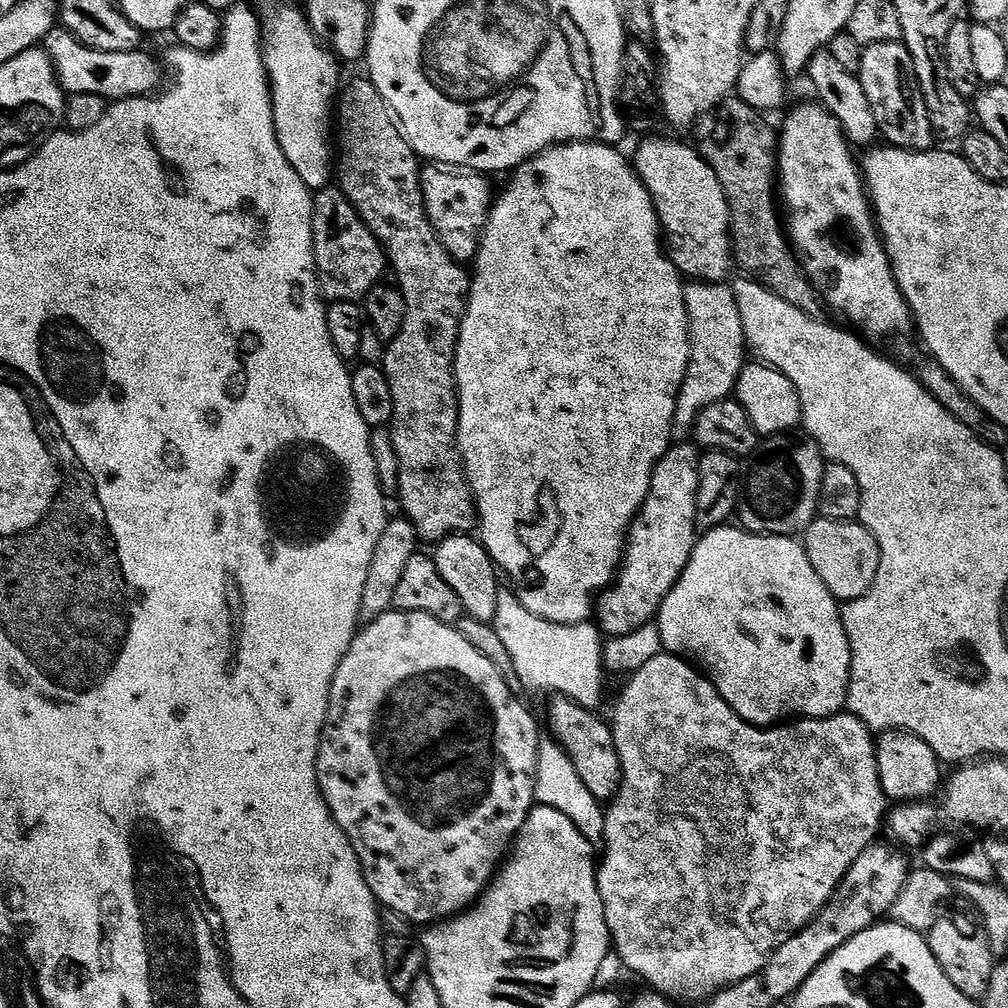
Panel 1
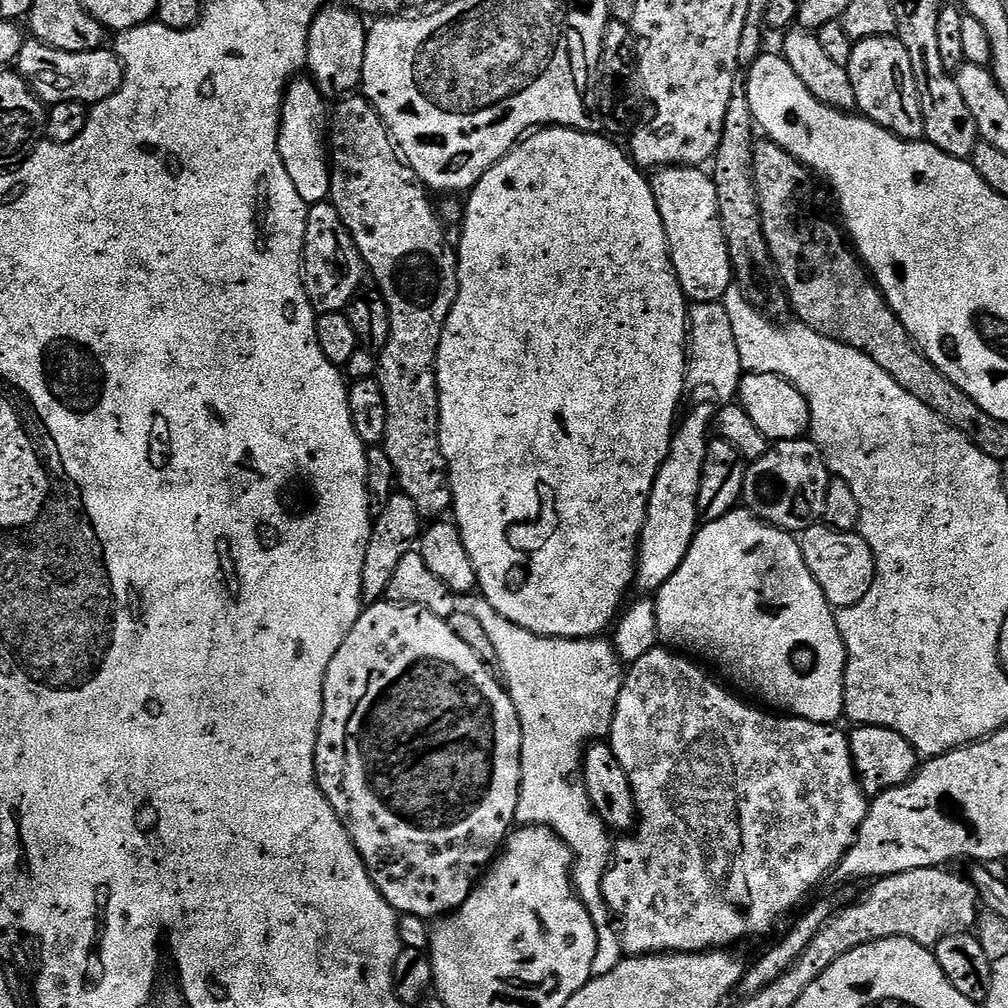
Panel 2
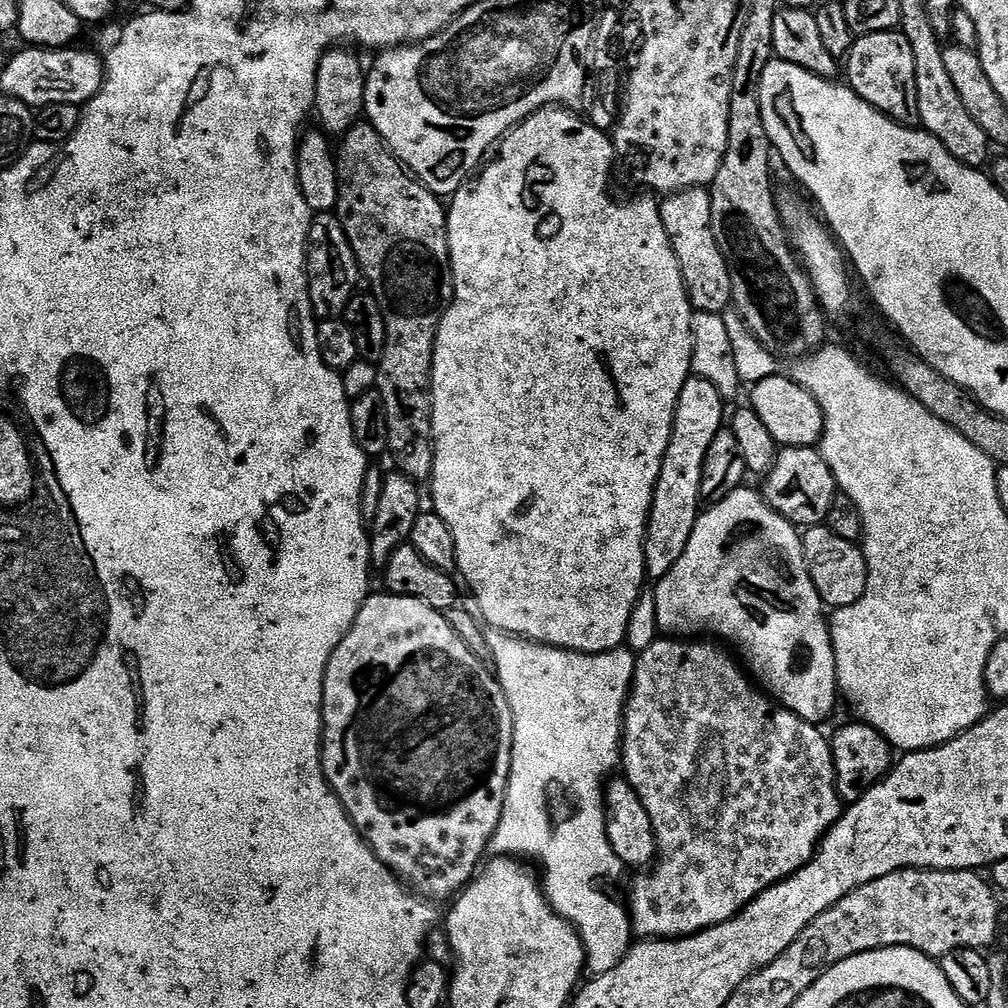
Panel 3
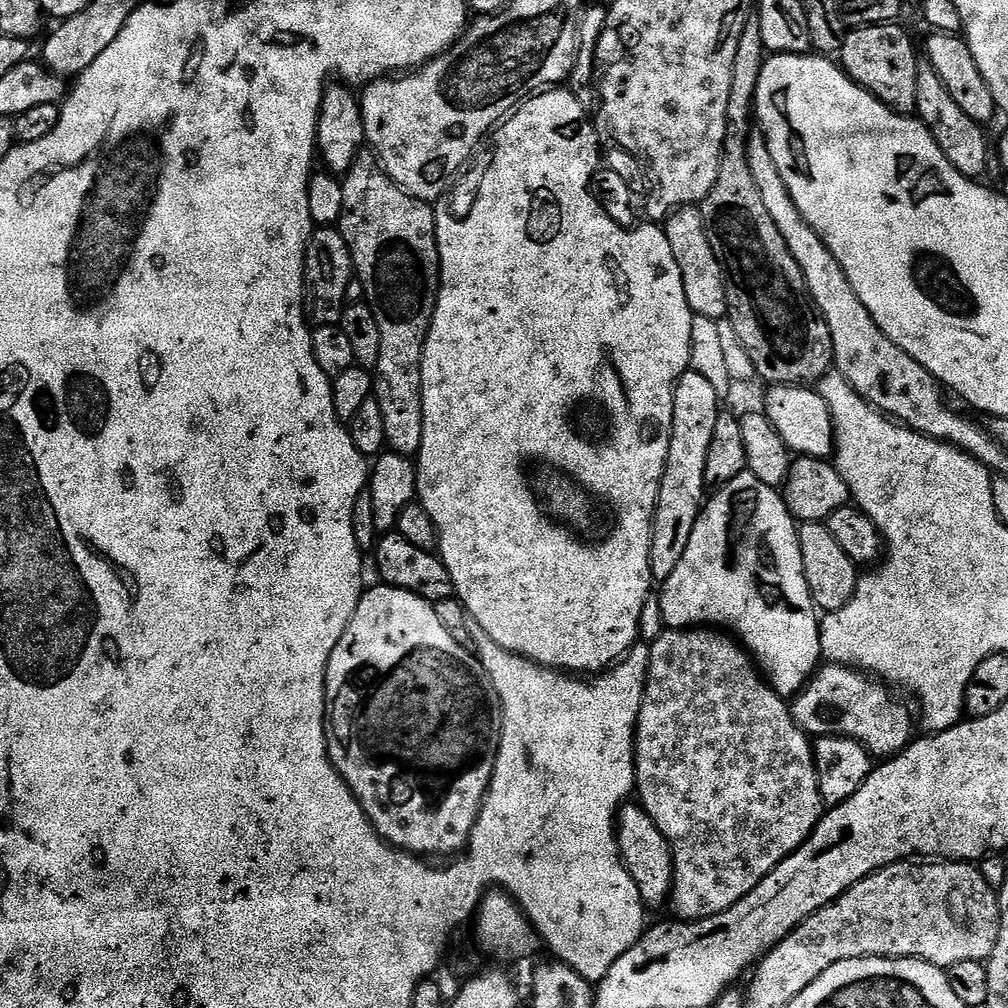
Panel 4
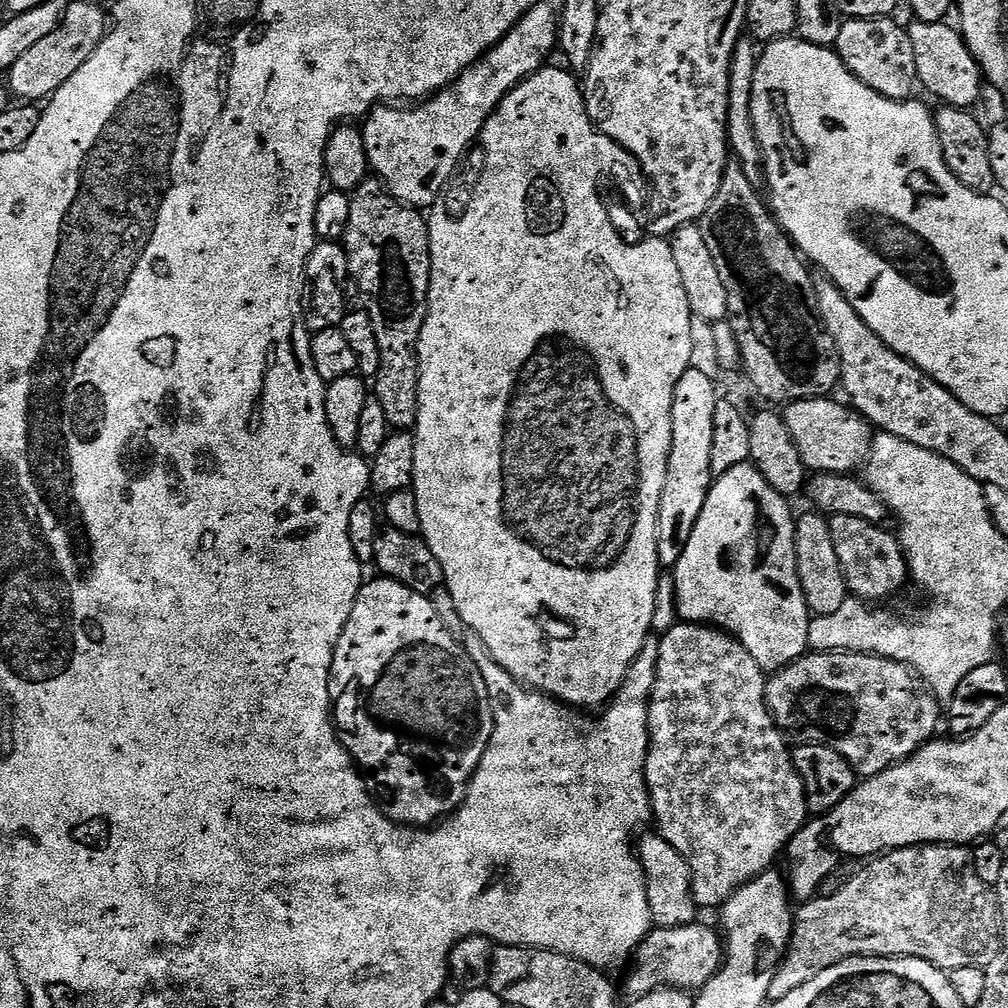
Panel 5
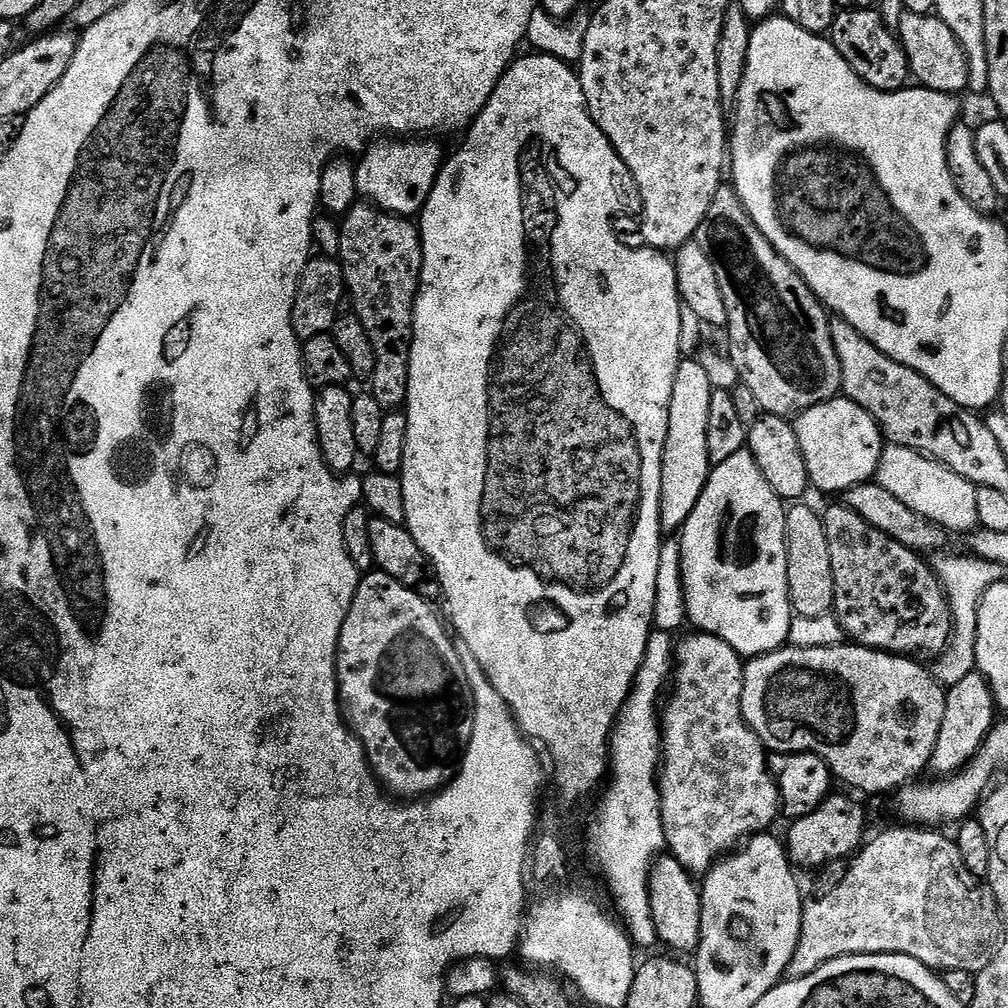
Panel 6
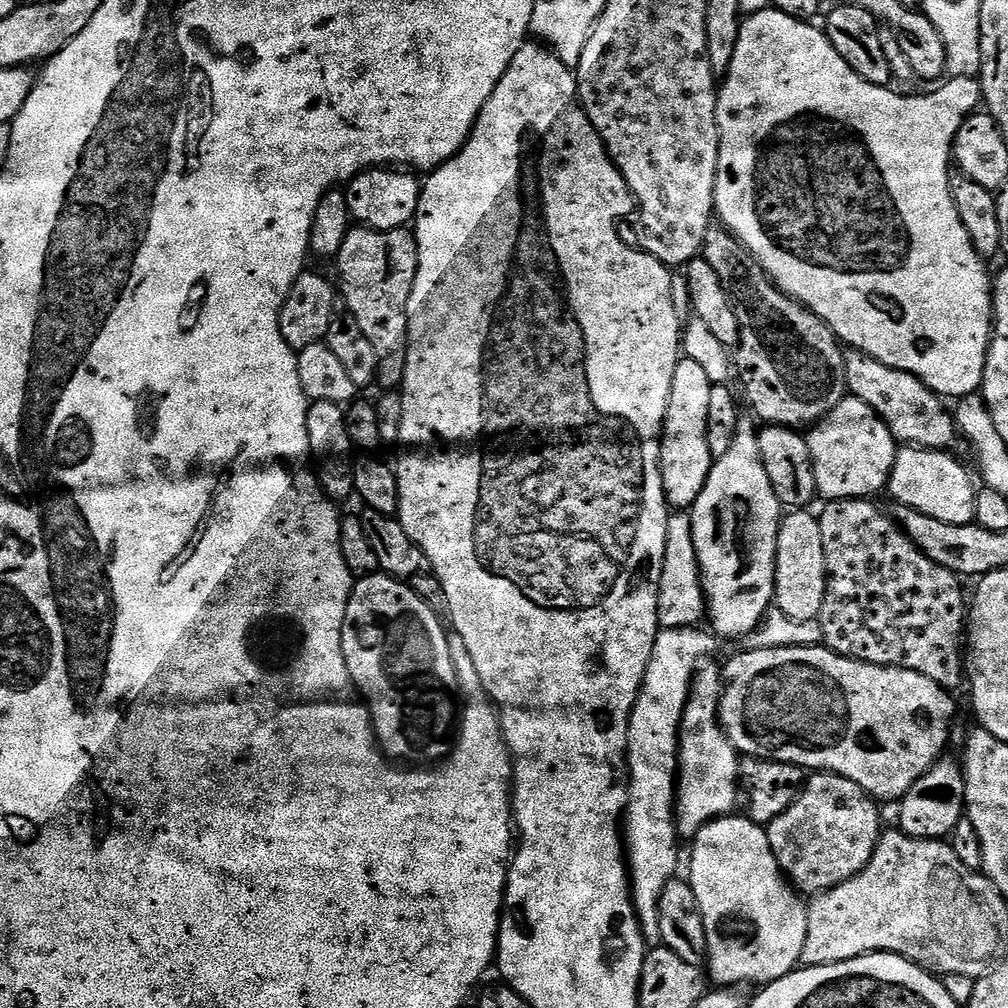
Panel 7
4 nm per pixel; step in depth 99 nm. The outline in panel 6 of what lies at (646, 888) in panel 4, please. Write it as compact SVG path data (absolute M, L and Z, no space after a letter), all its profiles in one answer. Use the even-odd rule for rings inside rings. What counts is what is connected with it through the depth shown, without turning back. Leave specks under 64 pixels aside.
M664 854L657 859L656 863L652 866L652 873L648 875L648 893L650 894L650 914L654 914L654 926L656 927L656 939L661 945L665 944L668 949L676 954L684 954L680 952L688 952L688 954L695 953L697 946L700 944L700 935L702 934L702 902L700 901L701 889L694 881L693 873L686 870L686 866L682 866L682 862L678 862L671 854Z

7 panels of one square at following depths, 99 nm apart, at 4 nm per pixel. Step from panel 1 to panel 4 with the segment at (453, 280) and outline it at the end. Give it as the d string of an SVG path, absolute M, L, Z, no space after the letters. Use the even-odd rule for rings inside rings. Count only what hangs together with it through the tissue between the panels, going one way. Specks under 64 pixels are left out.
M361 154L350 166L350 170L342 180L342 214L338 225L340 232L346 238L348 248L352 252L352 266L355 279L358 284L364 287L366 303L374 310L374 318L378 322L378 334L382 334L382 354L378 358L378 366L374 369L374 398L382 406L382 419L386 421L387 447L391 451L398 452L402 456L415 457L422 446L422 354L424 353L424 343L428 337L428 331L434 318L436 309L436 299L440 293L440 255L438 254L438 242L436 241L436 208L429 201L419 200L416 196L411 196L405 188L399 188L397 184L388 177L379 159L372 154Z

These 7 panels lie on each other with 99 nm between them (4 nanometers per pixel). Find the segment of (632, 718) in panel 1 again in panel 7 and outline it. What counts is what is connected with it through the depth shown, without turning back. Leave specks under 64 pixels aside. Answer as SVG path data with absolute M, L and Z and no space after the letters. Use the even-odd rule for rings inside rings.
M712 662L701 663L696 669L696 673L692 675L692 689L688 695L686 702L686 710L682 714L682 722L680 723L680 759L678 761L678 775L676 777L676 831L681 837L693 838L700 830L712 820L721 819L724 816L731 816L737 811L736 803L741 803L742 789L740 783L740 761L742 759L739 752L730 741L728 735L724 732L724 727L720 725L720 693L724 691L724 677L722 675L721 665L708 664Z

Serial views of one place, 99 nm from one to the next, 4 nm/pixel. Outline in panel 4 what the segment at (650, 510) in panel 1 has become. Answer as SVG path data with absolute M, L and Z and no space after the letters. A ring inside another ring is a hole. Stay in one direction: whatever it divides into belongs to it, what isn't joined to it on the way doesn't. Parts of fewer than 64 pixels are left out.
M689 370L676 383L670 454L664 476L660 479L656 513L652 519L650 570L653 581L662 582L674 574L678 562L682 562L682 554L686 554L690 534L694 534L694 526L706 503L706 450L710 450L710 438L714 438L714 422L718 422L722 411L720 404L722 397L706 378L702 378L702 374Z

